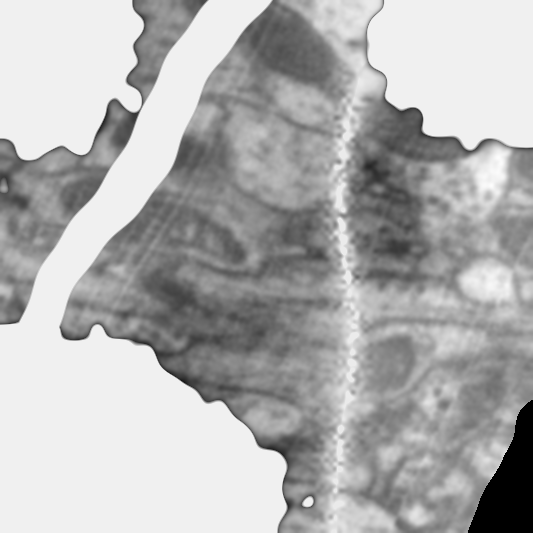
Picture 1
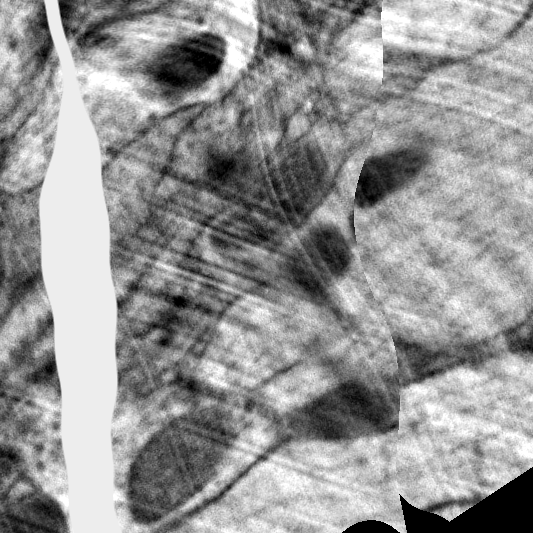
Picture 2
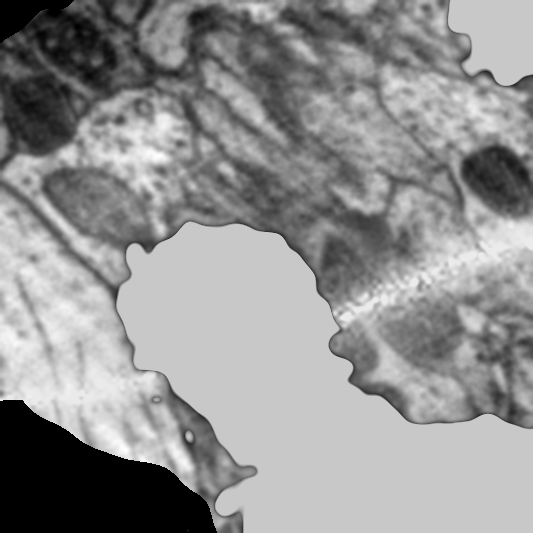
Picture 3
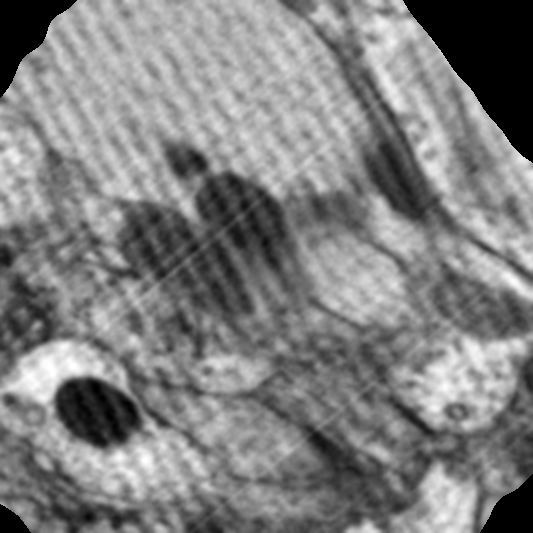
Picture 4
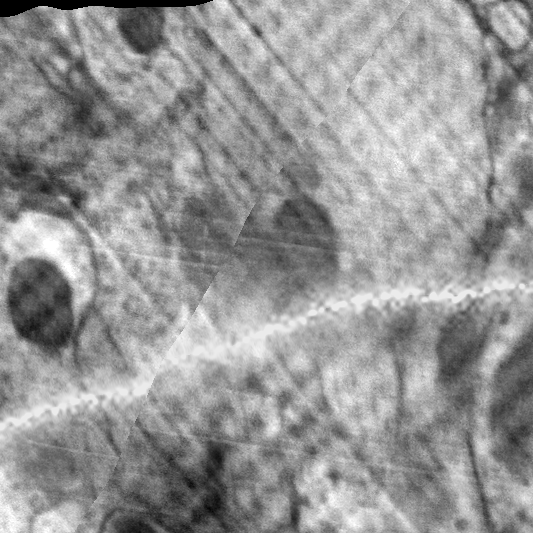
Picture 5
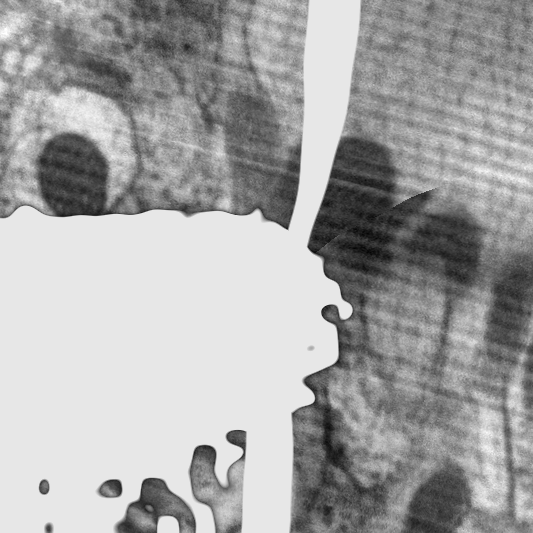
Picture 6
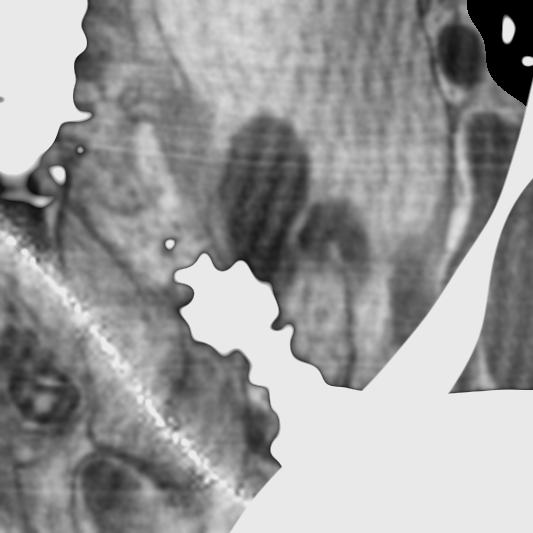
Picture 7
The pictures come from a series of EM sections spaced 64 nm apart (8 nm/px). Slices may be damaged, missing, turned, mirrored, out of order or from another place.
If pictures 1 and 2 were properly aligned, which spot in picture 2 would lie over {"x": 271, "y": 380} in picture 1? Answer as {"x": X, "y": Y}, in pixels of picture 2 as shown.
{"x": 108, "y": 184}

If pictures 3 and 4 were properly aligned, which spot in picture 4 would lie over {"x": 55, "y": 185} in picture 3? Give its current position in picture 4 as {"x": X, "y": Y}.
{"x": 529, "y": 318}

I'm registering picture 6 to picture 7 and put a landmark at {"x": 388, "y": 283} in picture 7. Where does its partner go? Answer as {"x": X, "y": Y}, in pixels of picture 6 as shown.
{"x": 488, "y": 315}

